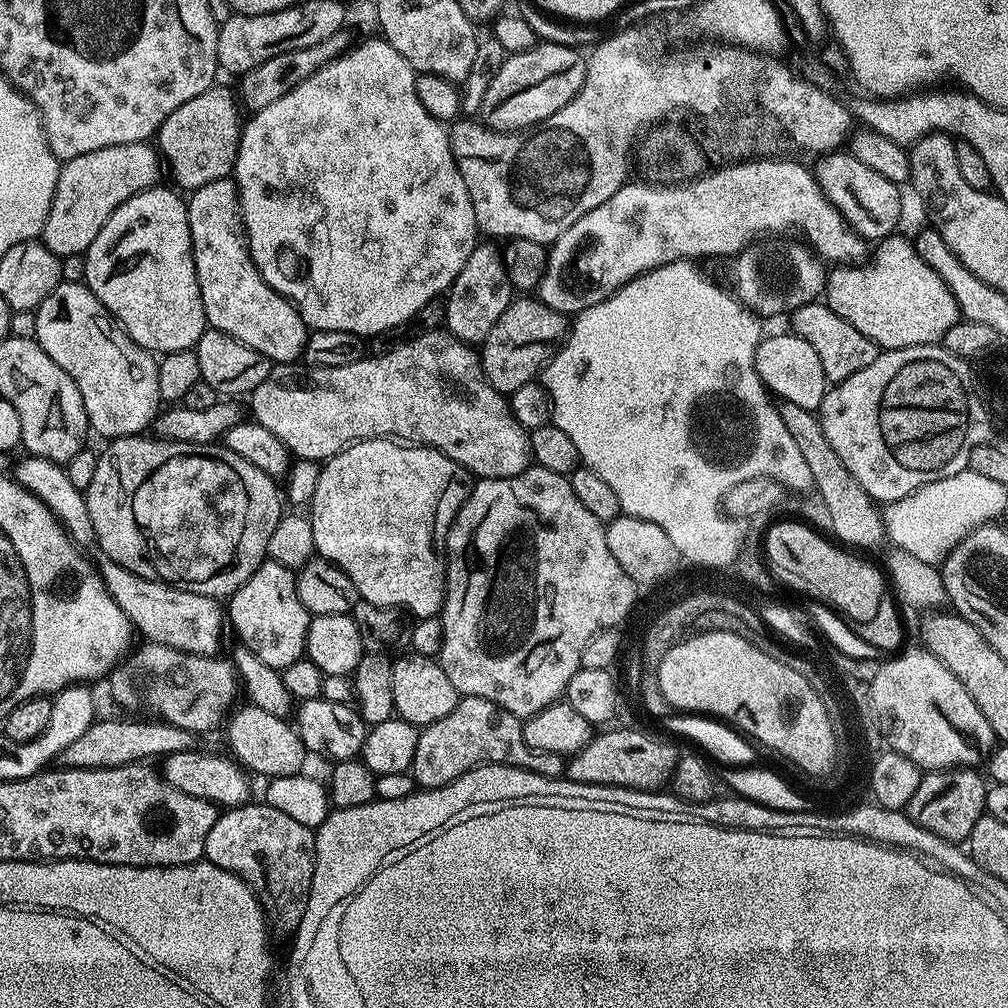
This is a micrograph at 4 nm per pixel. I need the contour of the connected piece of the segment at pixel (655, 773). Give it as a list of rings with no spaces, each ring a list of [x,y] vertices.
[[[612,728],[609,732],[597,731],[586,746],[573,752],[566,764],[567,779],[575,784],[607,784],[609,788],[634,788],[637,790],[660,790],[671,781],[672,770],[678,759],[678,751],[664,740],[655,740],[644,732],[632,728]]]

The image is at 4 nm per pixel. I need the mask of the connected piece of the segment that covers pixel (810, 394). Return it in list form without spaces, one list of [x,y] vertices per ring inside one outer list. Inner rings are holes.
[[[795,334],[787,335],[765,335],[761,339],[755,363],[760,381],[773,397],[783,402],[794,402],[794,406],[802,406],[802,410],[816,412],[830,387],[827,378],[822,374],[822,362],[819,361],[814,346],[810,346],[806,338]]]

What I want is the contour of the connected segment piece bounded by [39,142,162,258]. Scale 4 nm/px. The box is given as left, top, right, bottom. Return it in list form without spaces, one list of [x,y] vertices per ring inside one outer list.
[[[151,143],[123,144],[122,146],[106,146],[102,150],[90,150],[90,154],[78,154],[78,158],[70,158],[63,161],[58,174],[58,182],[54,190],[54,198],[50,206],[50,214],[46,214],[46,222],[41,230],[39,239],[44,247],[52,251],[53,256],[79,256],[88,251],[90,242],[98,238],[98,230],[106,226],[106,218],[122,202],[134,198],[134,194],[145,192],[147,188],[157,187],[161,172],[162,161],[157,149]]]

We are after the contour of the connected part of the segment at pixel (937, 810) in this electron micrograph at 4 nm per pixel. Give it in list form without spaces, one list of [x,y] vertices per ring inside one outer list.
[[[972,766],[925,771],[921,775],[918,790],[914,790],[914,798],[910,798],[906,815],[918,826],[941,836],[943,840],[967,841],[970,830],[974,830],[974,822],[985,815],[984,803],[989,789],[985,777],[981,773],[980,777],[976,771]]]

